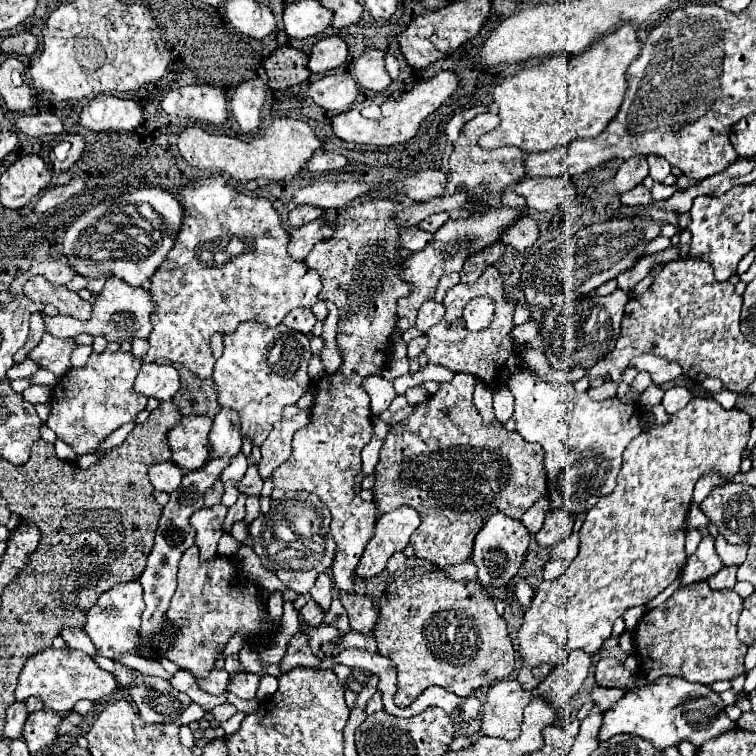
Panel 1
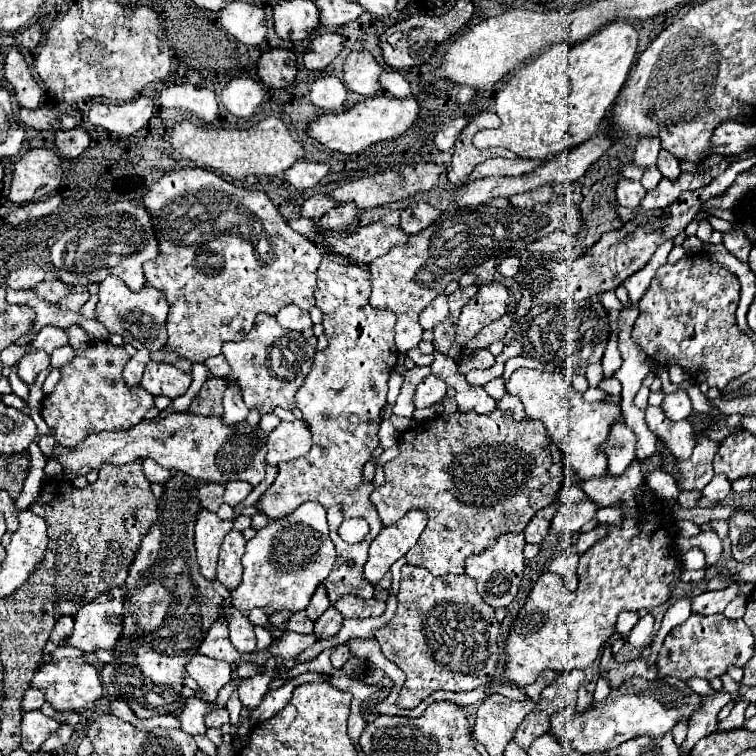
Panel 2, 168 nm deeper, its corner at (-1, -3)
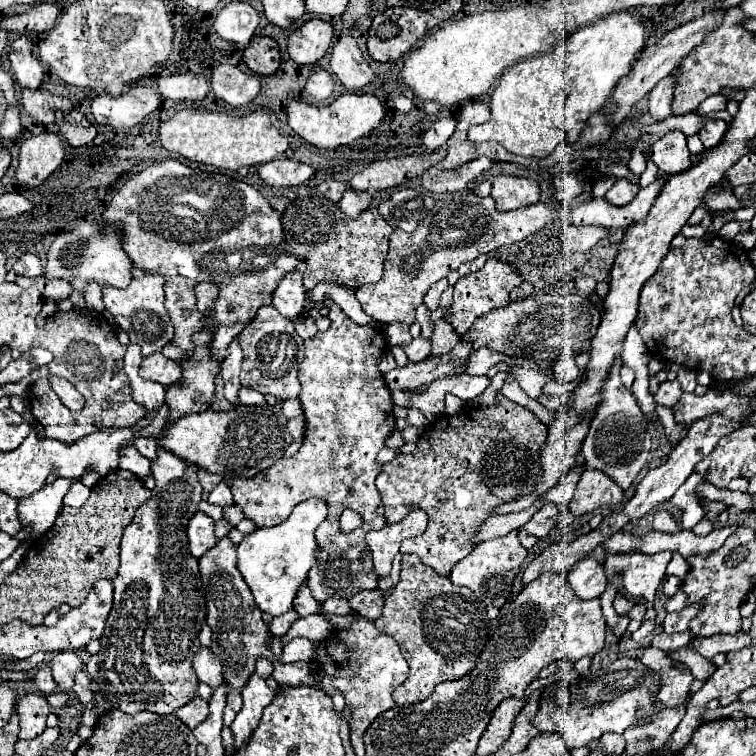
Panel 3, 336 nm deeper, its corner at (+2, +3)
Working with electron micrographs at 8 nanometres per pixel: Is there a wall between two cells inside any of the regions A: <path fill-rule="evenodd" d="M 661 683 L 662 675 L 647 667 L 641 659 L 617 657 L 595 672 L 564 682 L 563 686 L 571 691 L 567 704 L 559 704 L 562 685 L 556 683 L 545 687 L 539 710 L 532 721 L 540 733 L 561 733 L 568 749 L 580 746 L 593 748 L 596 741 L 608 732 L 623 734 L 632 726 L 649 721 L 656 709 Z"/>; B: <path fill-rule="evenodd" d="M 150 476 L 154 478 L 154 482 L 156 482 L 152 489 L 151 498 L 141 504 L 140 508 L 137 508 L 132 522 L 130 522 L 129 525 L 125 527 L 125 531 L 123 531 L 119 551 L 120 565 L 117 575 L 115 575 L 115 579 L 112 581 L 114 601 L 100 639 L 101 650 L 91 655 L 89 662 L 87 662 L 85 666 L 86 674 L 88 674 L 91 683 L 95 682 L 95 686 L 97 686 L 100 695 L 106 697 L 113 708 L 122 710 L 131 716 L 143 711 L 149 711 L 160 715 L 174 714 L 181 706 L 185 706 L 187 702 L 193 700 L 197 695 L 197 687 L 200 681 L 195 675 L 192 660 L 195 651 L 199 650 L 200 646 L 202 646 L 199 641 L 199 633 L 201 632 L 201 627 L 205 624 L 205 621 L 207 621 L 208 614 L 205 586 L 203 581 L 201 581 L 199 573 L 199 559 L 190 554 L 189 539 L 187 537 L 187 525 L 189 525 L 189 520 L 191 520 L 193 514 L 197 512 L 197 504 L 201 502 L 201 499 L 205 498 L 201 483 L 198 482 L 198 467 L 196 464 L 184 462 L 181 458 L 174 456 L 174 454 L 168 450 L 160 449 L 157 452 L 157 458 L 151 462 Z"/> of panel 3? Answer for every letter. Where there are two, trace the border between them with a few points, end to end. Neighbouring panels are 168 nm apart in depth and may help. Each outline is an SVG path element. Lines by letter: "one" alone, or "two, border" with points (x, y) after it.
A: one
B: one

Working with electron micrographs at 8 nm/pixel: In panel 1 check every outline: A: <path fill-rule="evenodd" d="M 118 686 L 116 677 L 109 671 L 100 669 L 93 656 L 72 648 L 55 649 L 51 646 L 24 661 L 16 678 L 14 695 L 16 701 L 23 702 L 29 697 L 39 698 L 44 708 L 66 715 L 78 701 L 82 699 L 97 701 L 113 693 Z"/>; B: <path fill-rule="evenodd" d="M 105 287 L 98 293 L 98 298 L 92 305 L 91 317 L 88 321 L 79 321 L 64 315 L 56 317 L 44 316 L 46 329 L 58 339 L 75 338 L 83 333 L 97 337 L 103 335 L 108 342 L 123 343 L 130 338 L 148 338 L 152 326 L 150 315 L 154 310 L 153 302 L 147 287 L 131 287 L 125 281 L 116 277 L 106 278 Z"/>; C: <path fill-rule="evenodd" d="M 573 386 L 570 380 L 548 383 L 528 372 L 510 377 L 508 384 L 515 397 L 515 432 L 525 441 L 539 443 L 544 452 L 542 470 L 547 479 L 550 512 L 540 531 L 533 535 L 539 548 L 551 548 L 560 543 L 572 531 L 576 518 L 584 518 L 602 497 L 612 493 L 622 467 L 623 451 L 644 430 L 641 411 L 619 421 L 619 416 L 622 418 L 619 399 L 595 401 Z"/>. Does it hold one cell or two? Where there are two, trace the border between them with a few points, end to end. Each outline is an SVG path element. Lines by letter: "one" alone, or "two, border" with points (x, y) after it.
A: one
B: one
C: two, border (550, 512), (565, 510), (576, 517)

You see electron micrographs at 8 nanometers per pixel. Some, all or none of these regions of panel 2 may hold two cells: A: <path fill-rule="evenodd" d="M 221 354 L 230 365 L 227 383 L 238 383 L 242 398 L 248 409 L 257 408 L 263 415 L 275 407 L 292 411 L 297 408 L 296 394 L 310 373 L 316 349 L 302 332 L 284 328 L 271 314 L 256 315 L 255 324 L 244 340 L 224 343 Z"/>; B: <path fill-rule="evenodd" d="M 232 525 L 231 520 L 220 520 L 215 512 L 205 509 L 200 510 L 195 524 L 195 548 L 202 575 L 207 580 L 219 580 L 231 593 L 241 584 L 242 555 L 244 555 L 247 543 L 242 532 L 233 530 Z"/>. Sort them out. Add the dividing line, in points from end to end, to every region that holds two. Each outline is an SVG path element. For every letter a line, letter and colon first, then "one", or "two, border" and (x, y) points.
A: one
B: two, border (232, 528), (221, 541), (214, 572), (215, 578)

